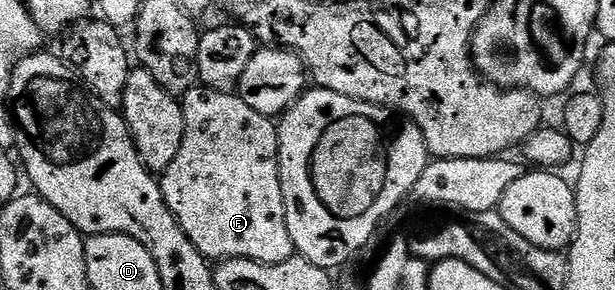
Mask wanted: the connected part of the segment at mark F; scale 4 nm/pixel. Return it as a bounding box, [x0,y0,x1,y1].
[160,87,295,263]

